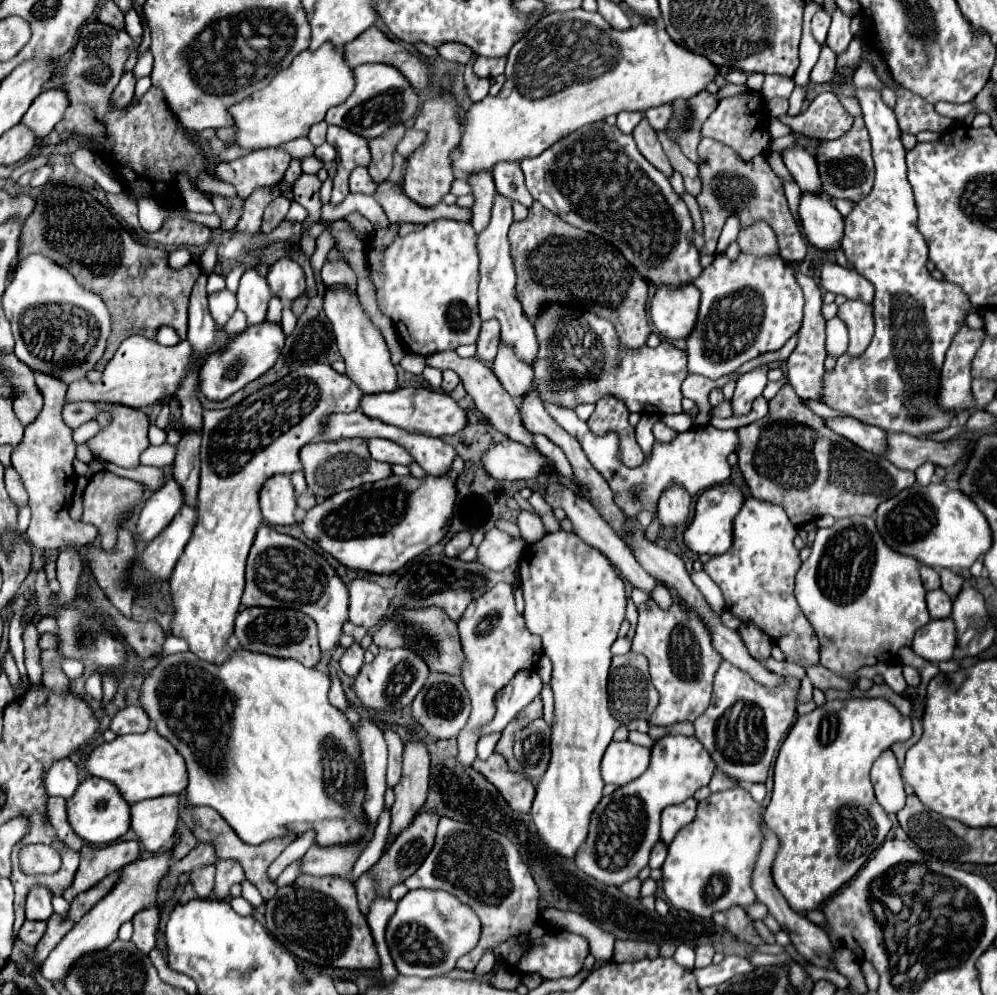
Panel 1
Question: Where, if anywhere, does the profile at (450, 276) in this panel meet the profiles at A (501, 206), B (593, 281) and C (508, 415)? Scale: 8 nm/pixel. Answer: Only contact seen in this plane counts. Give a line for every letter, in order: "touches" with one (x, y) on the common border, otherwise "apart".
A: touches (479, 277)
B: apart
C: touches (441, 351)

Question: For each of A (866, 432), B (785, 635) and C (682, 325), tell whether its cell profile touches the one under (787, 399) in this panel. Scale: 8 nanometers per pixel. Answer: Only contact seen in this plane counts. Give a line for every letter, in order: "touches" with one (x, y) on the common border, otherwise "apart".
A: touches (850, 440)
B: touches (778, 505)
C: apart

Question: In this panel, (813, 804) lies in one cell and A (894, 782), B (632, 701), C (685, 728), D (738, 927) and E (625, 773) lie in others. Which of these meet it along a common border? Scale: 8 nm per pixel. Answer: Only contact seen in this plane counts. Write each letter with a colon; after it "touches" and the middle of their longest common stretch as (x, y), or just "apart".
A: touches (873, 785)
B: apart
C: apart
D: apart
E: apart

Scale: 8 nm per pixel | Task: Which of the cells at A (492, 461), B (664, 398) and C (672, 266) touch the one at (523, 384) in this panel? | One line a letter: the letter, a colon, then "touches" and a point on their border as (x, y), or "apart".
A: apart
B: touches (533, 379)
C: apart

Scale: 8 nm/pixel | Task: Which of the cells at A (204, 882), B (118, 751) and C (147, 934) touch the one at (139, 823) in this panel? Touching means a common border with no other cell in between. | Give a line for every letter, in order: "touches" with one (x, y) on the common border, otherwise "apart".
A: apart
B: touches (153, 797)
C: apart

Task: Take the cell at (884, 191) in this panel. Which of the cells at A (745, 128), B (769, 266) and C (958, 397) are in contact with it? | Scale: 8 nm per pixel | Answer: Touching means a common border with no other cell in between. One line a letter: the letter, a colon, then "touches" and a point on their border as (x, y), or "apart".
A: apart
B: apart
C: touches (940, 374)

